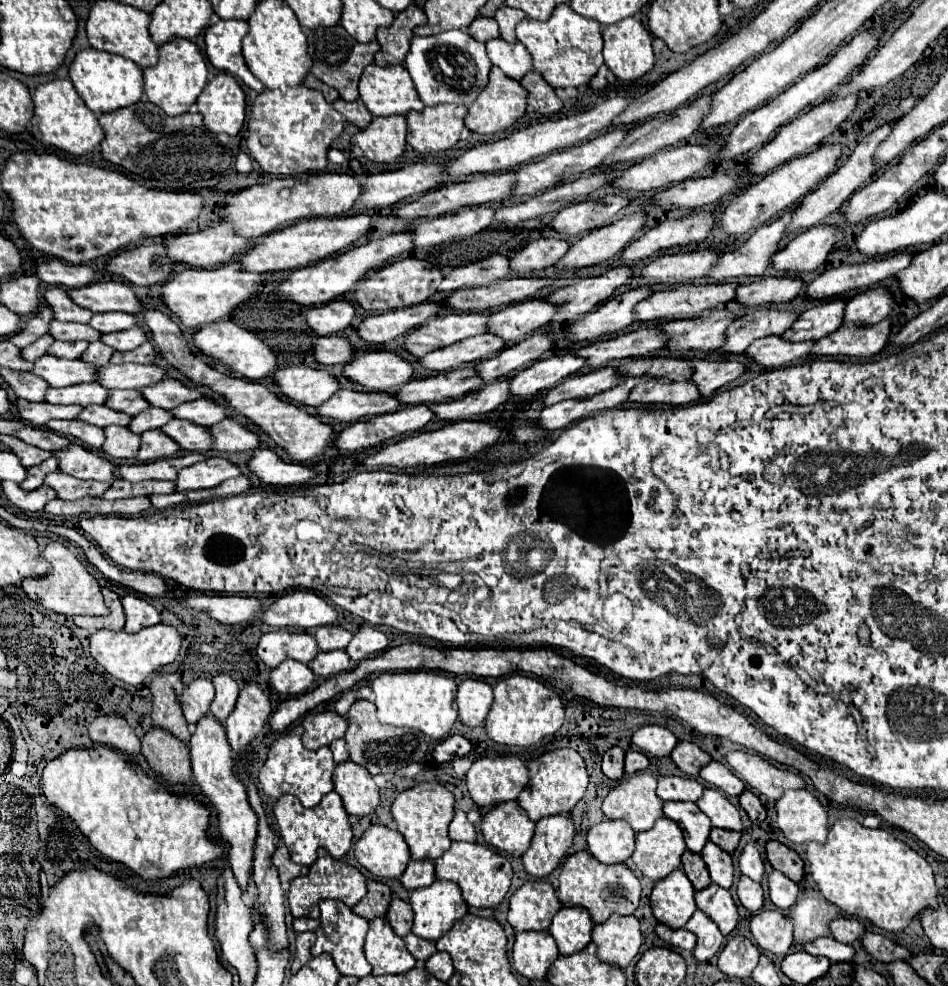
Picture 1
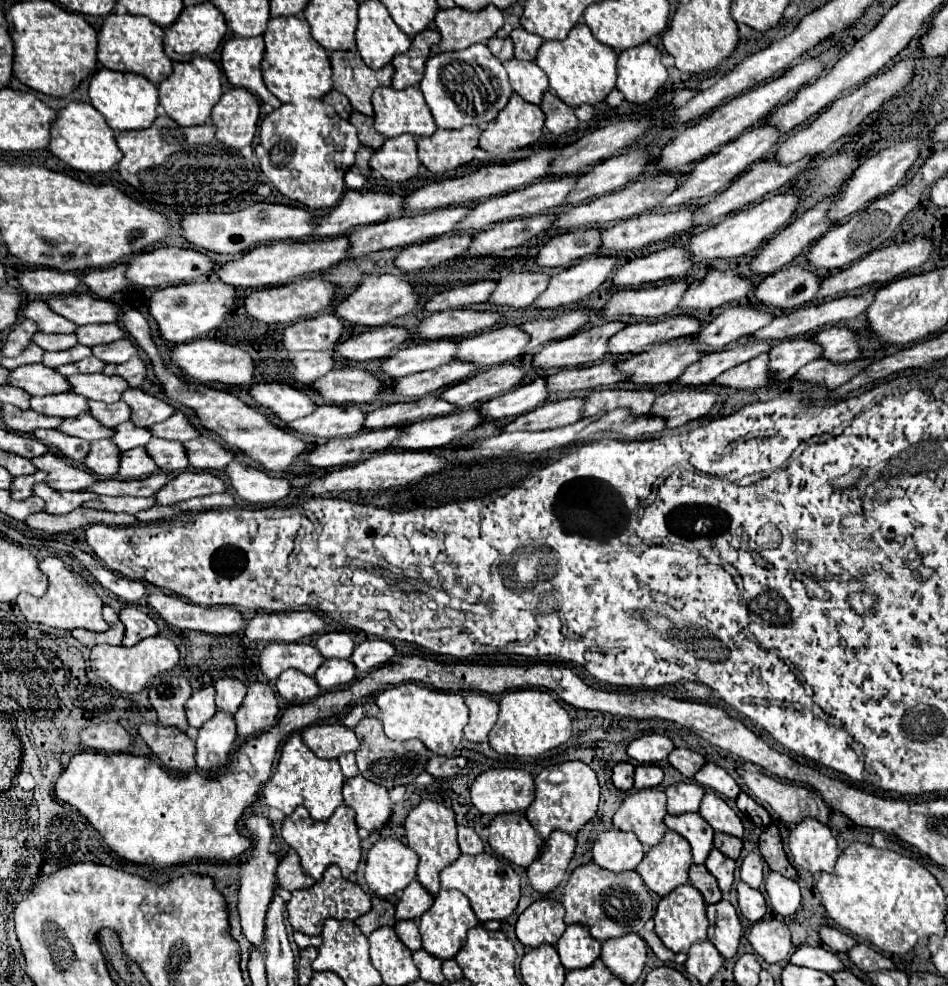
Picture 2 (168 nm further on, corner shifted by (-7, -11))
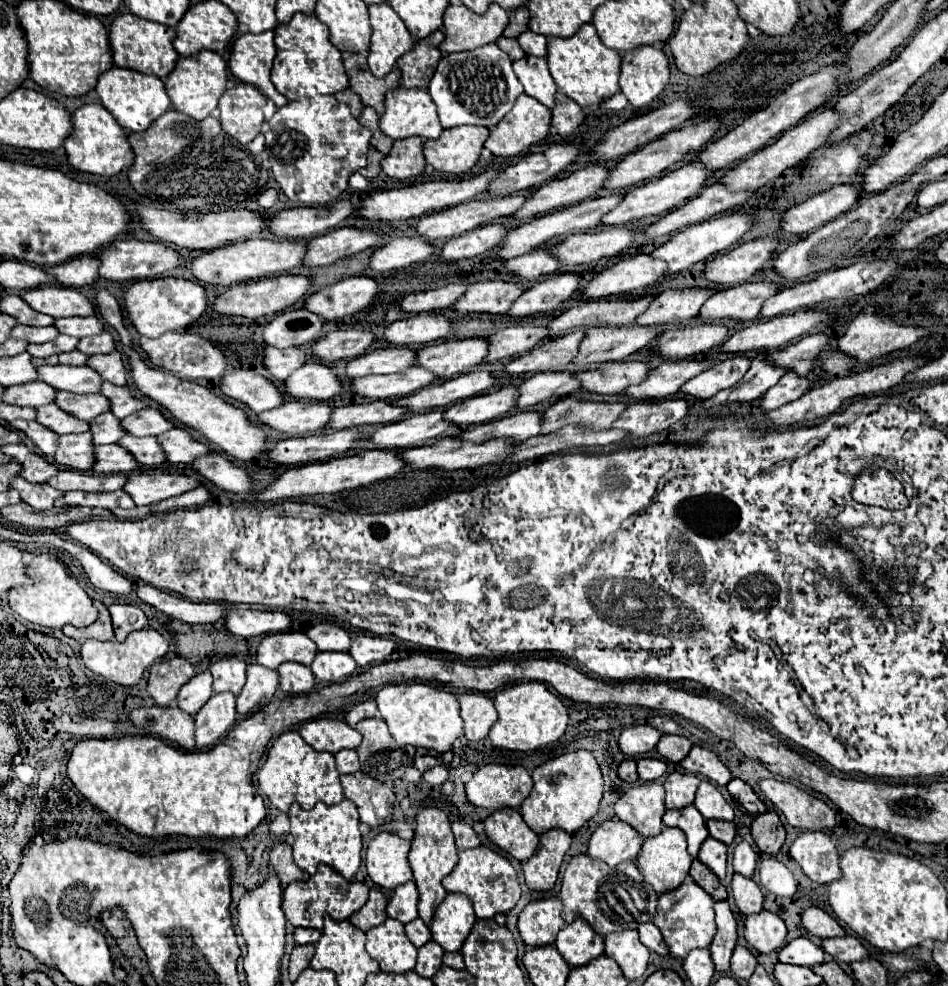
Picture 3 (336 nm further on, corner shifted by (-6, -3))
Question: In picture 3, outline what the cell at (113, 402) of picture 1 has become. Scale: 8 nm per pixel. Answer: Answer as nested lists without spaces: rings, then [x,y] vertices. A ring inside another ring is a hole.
[[[58,392],[54,402],[64,412],[70,412],[78,420],[86,420],[86,422],[92,420],[94,416],[100,416],[102,412],[110,410],[110,402],[102,394],[78,396],[78,394],[72,394],[72,392]]]

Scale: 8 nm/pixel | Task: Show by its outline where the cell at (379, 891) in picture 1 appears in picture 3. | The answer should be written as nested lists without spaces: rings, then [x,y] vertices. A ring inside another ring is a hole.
[[[372,888],[370,890],[370,898],[368,902],[350,916],[350,922],[360,928],[360,930],[368,930],[368,928],[374,928],[374,926],[380,926],[384,920],[386,920],[386,898],[380,890]]]

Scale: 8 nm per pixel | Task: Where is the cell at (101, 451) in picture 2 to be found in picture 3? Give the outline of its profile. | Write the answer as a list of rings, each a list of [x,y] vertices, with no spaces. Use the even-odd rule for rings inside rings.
[[[90,432],[64,434],[58,438],[58,448],[54,452],[54,460],[62,468],[74,468],[80,472],[88,472],[94,464],[92,448],[94,448],[94,444],[90,438]]]

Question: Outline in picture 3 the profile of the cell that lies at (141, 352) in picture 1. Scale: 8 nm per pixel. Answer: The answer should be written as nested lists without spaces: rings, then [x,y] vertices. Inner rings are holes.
[[[110,352],[104,356],[90,356],[86,366],[100,372],[102,380],[106,380],[106,382],[112,382],[118,386],[126,384],[126,366],[122,362],[120,352]]]

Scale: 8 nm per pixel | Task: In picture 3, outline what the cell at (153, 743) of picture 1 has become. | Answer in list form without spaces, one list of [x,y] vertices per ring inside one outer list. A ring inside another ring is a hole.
[[[178,706],[138,708],[130,712],[130,720],[134,726],[144,728],[146,734],[160,736],[184,750],[194,750],[194,718]]]

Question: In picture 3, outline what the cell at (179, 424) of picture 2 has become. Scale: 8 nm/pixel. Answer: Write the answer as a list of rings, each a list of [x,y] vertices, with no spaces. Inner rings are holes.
[[[142,408],[142,412],[134,412],[134,416],[126,416],[120,424],[132,436],[158,436],[174,428],[172,422],[168,422],[162,416],[162,412],[154,408]]]

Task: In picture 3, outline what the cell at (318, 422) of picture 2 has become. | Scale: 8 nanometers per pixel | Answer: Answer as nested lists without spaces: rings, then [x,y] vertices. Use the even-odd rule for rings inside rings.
[[[284,402],[278,408],[260,412],[258,414],[258,422],[262,426],[268,426],[268,428],[278,430],[278,432],[284,432],[288,436],[318,434],[318,432],[324,432],[326,430],[326,422],[330,418],[330,412],[332,412],[332,408],[328,404],[322,404],[322,402]]]

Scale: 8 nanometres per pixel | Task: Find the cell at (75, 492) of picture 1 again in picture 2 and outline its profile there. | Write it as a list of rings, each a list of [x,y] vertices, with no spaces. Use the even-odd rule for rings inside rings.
[[[45,482],[35,484],[33,494],[45,500],[45,510],[49,514],[67,514],[67,512],[83,506],[85,502],[99,498],[87,490],[85,492],[59,492],[59,490],[53,490],[51,486],[47,486]]]

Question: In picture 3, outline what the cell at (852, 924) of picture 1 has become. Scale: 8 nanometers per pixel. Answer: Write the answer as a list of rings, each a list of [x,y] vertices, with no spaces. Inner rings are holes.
[[[816,906],[802,910],[802,918],[804,918],[804,928],[818,938],[830,938],[830,936],[844,936],[846,934],[844,928],[830,914],[826,914],[824,910],[820,910]]]

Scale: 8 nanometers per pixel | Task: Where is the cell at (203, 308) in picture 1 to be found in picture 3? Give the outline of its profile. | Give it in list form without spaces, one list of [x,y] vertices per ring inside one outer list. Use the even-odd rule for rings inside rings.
[[[182,278],[138,280],[124,292],[124,308],[132,328],[140,336],[156,338],[168,330],[182,332],[186,326],[196,322],[206,310],[206,292],[194,280],[182,280]]]

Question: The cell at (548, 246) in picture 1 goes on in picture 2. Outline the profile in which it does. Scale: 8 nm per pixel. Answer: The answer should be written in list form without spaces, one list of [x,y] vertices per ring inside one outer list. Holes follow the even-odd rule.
[[[535,270],[535,272],[509,272],[505,278],[499,280],[497,290],[491,294],[489,302],[499,306],[513,306],[513,308],[525,308],[535,302],[535,298],[545,292],[549,284],[549,272],[547,270]]]

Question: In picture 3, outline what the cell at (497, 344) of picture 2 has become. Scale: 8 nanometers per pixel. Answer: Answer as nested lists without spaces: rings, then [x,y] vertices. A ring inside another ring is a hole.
[[[448,340],[416,350],[414,366],[426,368],[440,380],[460,376],[476,368],[486,356],[486,340]]]

